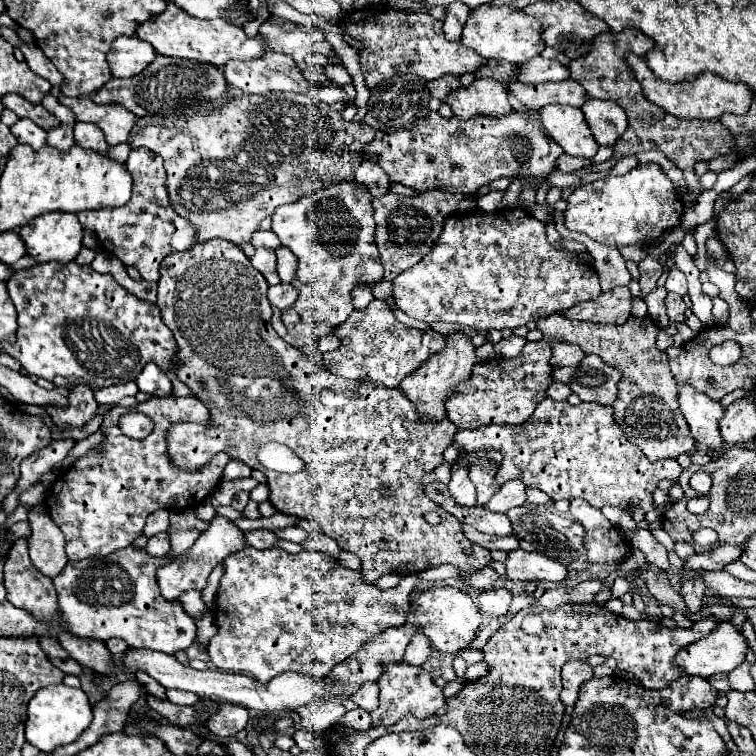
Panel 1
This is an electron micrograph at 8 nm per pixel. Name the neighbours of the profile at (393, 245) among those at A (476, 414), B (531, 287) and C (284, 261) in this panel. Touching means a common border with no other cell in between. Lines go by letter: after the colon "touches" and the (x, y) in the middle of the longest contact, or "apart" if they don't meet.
A: apart
B: touches (428, 252)
C: apart

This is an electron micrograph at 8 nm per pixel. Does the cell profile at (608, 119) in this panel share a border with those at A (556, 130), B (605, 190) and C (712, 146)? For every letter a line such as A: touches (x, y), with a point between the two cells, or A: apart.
A: touches (589, 127)
B: apart
C: touches (620, 107)

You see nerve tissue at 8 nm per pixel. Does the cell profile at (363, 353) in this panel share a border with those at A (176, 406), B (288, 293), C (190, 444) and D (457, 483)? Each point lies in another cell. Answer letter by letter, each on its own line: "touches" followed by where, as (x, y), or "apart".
A: apart
B: apart
C: touches (359, 381)
D: apart

